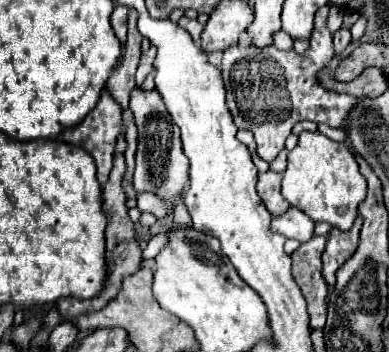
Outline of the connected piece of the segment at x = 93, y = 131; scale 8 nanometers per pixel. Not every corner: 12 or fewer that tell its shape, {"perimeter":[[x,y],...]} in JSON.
{"perimeter":[[104,90],[84,122],[60,140],[90,152],[104,186],[122,108]]}

